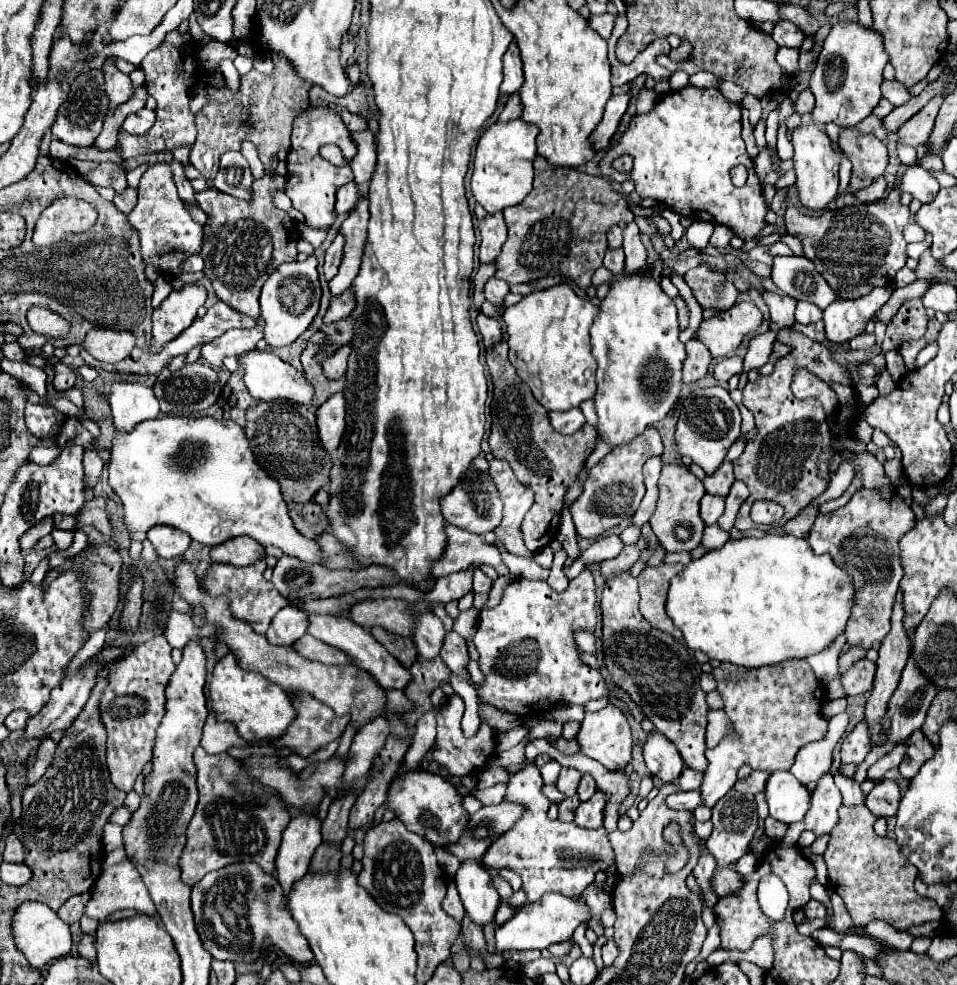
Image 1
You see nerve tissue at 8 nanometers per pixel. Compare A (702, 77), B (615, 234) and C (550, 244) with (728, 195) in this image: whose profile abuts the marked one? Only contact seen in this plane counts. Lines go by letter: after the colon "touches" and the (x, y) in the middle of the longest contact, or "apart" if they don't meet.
A: touches (702, 88)
B: apart
C: touches (608, 177)

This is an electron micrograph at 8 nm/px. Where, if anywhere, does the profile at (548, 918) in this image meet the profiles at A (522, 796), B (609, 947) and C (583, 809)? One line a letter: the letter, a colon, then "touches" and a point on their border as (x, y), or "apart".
A: touches (553, 892)
B: apart
C: apart

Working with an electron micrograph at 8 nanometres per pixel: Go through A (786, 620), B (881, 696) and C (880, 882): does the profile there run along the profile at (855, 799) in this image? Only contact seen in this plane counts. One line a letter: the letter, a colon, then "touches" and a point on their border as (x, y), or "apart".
A: apart
B: apart
C: touches (853, 806)

